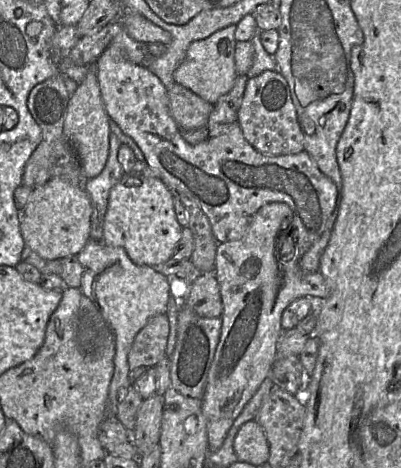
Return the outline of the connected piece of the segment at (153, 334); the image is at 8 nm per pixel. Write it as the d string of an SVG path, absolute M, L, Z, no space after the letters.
M167 314L152 317L137 333L128 353L130 372L139 367L155 367L165 356L169 335Z

